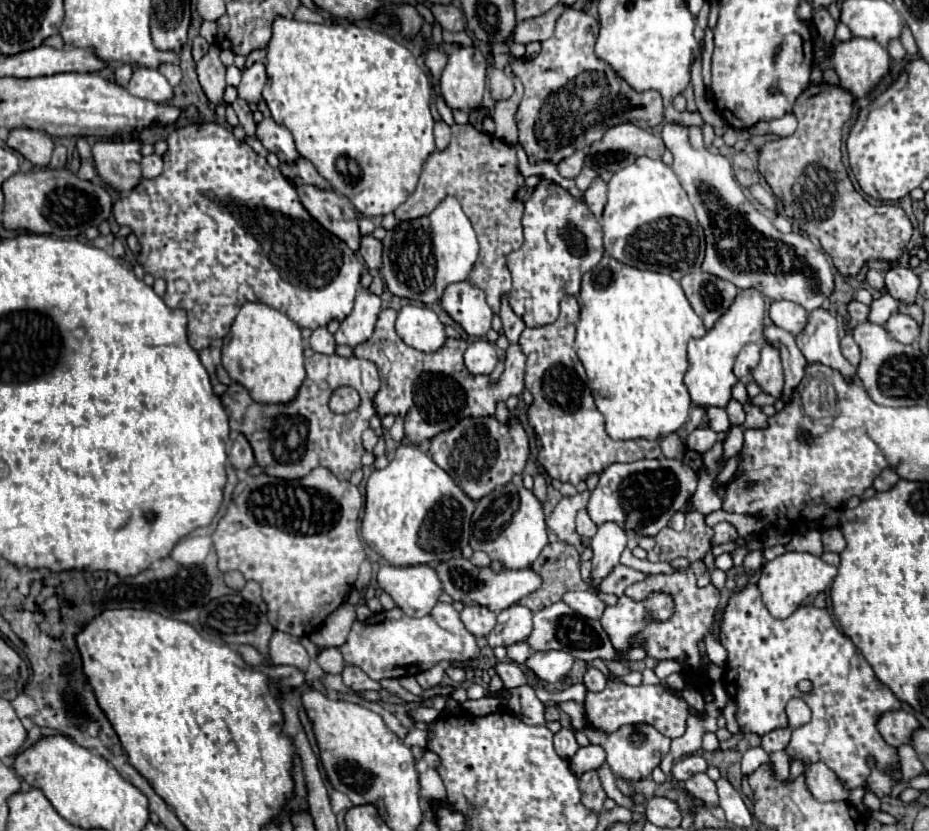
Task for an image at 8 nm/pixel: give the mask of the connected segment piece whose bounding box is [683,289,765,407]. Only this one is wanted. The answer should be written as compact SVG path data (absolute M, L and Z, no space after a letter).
M745 289L737 295L729 311L715 323L705 337L693 339L689 343L689 369L685 373L685 387L689 391L691 403L697 407L727 407L731 401L731 389L739 381L733 375L733 363L739 351L747 343L759 343L763 339L763 317L765 299L757 289Z

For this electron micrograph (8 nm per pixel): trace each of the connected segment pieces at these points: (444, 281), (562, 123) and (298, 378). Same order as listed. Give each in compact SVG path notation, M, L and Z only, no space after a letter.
M447 197L429 217L397 223L387 231L383 239L381 275L393 295L433 305L441 299L447 285L469 277L477 253L479 243L467 215L455 197Z
M567 9L555 27L555 33L541 43L541 53L535 59L515 59L509 63L513 73L521 79L525 87L525 97L517 111L517 125L519 125L519 143L525 147L525 153L531 163L537 161L551 161L559 163L561 159L569 157L573 151L585 149L593 141L599 141L609 127L619 123L635 123L641 127L655 127L663 121L663 101L657 91L643 91L637 93L627 85L623 77L619 77L603 59L599 59L593 51L595 41L599 35L599 21L587 15L585 11Z
M245 303L231 325L231 331L223 337L221 363L229 377L247 387L257 403L289 403L295 399L305 379L301 329L287 315L269 305Z

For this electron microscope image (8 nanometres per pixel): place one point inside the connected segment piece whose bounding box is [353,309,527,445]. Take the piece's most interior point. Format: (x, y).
(432, 392)

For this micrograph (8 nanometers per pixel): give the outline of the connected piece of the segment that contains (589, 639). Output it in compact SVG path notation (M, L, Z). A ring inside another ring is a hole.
M563 601L553 603L533 615L533 631L527 637L527 645L533 651L549 651L549 649L567 651L573 659L583 659L583 661L591 661L591 659L605 659L605 661L613 659L615 661L617 659L617 653L611 647L609 635L603 631L601 623L579 615L577 611L567 607Z

